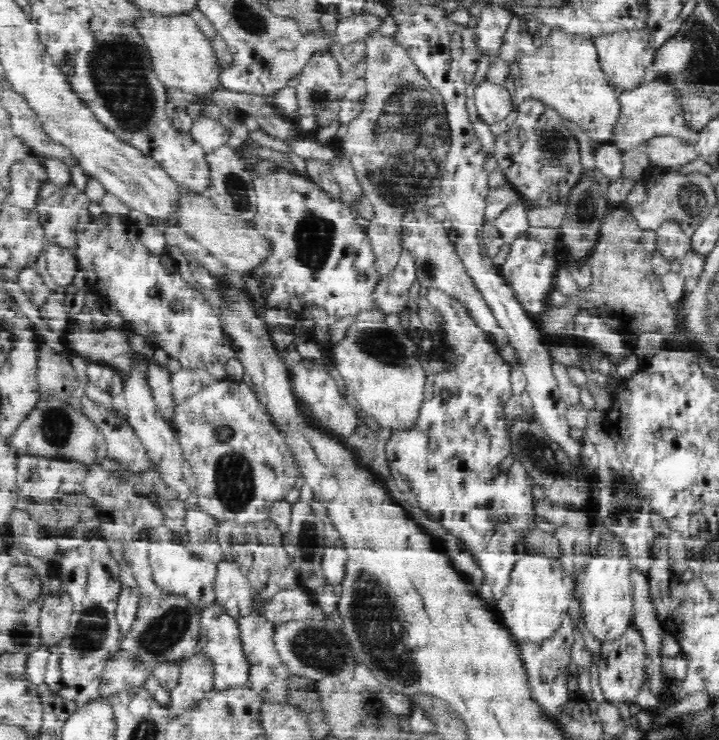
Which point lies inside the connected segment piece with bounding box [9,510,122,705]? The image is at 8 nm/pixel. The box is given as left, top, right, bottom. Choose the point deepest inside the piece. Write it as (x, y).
(91, 576)

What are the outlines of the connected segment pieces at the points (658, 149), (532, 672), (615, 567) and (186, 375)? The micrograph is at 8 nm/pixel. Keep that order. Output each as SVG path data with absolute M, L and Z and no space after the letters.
M654 136L644 140L640 148L646 152L649 162L658 167L680 167L698 156L695 146L680 137Z
M567 616L553 640L534 645L532 643L519 643L522 650L522 660L528 672L528 684L532 690L532 698L542 707L542 710L554 718L554 722L560 714L566 712L566 708L572 704L568 693L568 678L572 676L570 664L572 664L572 646L574 646L574 622Z
M608 532L608 536L603 536L598 544L598 554L582 574L585 626L601 642L618 638L633 620L635 590L632 575L638 570L630 558L627 543L620 533Z
M180 369L171 374L171 392L176 403L184 402L210 385L214 377L203 369Z

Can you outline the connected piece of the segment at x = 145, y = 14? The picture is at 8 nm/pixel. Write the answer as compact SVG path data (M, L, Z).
M149 10L139 11L138 16L130 23L147 49L154 78L158 79L164 88L204 94L219 84L216 76L220 71L211 41L198 29L189 14L166 16Z

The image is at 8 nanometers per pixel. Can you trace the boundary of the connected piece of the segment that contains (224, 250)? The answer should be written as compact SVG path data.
M192 193L182 195L179 222L182 222L182 227L194 241L206 247L208 251L216 253L226 266L243 276L254 274L276 254L274 242L264 238L255 226L246 225L246 221L222 214L206 195L198 196Z

